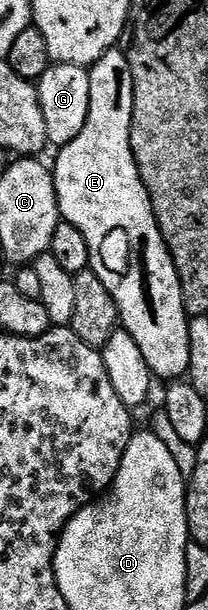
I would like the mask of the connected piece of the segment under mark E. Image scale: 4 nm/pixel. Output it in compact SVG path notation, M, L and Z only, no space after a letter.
M122 48L110 49L105 56L89 69L89 115L81 135L58 150L59 158L53 164L56 199L62 220L81 231L88 244L88 259L93 272L105 287L119 308L122 328L133 337L141 349L144 362L152 374L159 377L179 379L191 365L191 329L183 300L181 283L177 279L175 261L163 242L151 196L143 185L137 163L131 150L131 116L133 115L133 71Z

